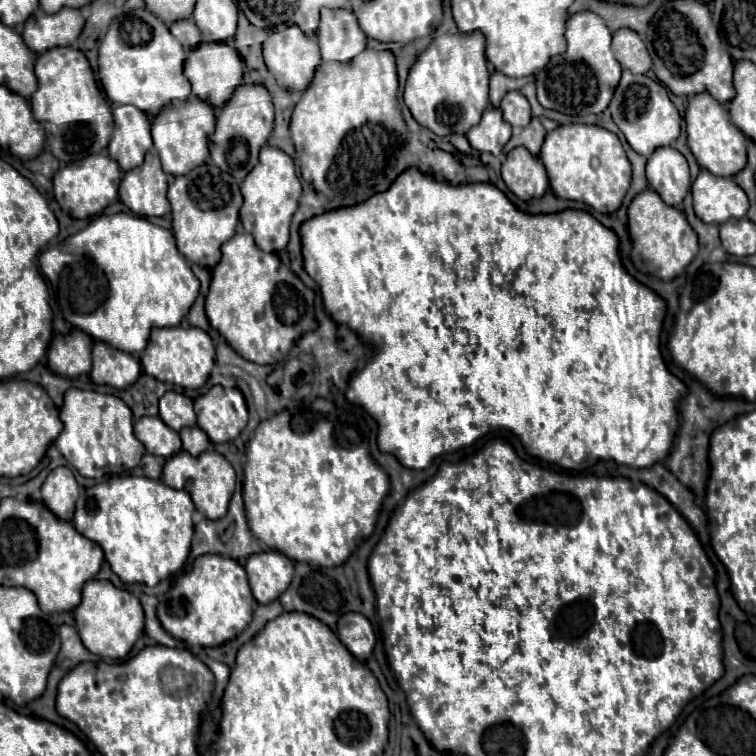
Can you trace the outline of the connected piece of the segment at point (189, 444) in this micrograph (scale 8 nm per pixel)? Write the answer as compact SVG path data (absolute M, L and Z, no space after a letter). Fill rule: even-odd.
M198 426L180 430L180 438L182 438L182 448L184 448L188 454L192 454L192 456L202 454L202 452L208 450L208 446L210 446L208 436L206 436Z

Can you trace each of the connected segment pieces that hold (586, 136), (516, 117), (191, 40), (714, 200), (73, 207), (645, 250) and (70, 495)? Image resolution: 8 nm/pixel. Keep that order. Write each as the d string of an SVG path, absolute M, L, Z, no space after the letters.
M558 126L556 130L546 134L540 160L548 172L550 190L554 192L554 196L562 200L582 202L602 214L616 212L630 188L632 168L626 158L626 152L618 136L600 126Z
M520 92L506 94L502 100L502 114L504 118L514 126L514 128L524 128L530 124L532 114L530 114L530 104Z
M192 18L174 22L174 24L170 26L170 32L172 32L172 36L174 36L186 50L194 50L194 48L202 42L200 30L198 30L198 26L192 22Z
M700 170L692 184L694 212L702 222L724 224L730 218L744 218L748 212L748 196L732 178L720 178L708 170Z
M92 154L80 162L70 162L54 174L54 198L60 208L72 218L88 218L100 214L112 200L118 198L122 170L116 160L106 154Z
M652 190L640 192L628 206L628 232L632 240L630 260L638 272L658 276L664 282L680 276L698 252L698 238L678 208L664 206L662 198Z
M66 466L52 470L42 484L42 502L56 518L64 522L70 522L74 518L78 494L80 486Z

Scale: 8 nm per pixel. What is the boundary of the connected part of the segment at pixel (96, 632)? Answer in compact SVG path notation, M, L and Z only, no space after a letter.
M88 580L82 590L82 604L74 610L76 630L84 646L102 658L126 658L134 642L144 632L144 612L140 600L128 590L116 588L110 580Z

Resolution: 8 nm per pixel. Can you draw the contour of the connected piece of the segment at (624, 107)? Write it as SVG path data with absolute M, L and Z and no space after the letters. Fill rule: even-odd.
M624 70L622 80L616 88L616 94L614 94L608 110L612 112L614 124L622 130L622 134L626 136L632 150L642 154L644 158L650 158L656 148L670 146L680 136L682 118L680 118L678 110L674 108L670 96L668 96L668 90L646 74L638 76L638 74L632 74L630 70Z

